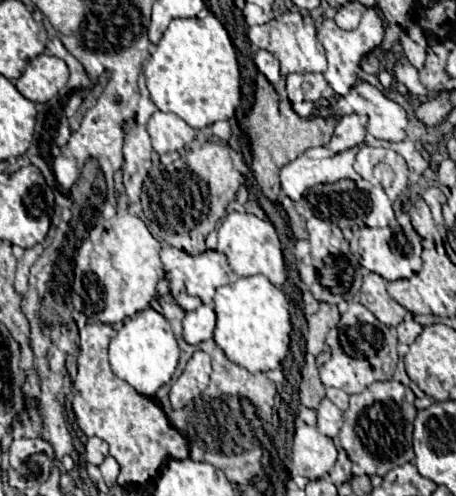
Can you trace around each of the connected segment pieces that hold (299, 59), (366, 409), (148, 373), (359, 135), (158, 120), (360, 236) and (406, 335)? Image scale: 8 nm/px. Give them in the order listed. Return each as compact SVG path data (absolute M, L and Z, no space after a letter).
M286 12L262 26L249 26L247 36L253 54L260 49L265 49L274 52L274 56L278 56L284 76L290 72L300 72L300 70L324 72L326 68L324 50L316 38L316 22L312 16L302 16L300 12Z
M394 380L388 382L374 382L370 388L366 388L360 394L350 396L350 408L344 412L344 426L340 430L340 444L348 452L348 458L358 466L368 476L386 476L390 470L396 466L402 466L406 462L414 460L414 450L412 450L412 430L414 430L414 418L416 418L416 406L414 406L414 392Z
M146 308L138 316L128 318L124 322L124 326L118 330L118 334L110 342L108 356L110 356L112 372L118 378L126 380L138 394L152 398L160 386L170 382L176 370L178 342L174 338L174 332L168 320L154 308Z
M350 114L338 122L338 128L336 128L328 148L332 152L344 152L344 150L350 150L350 148L362 144L364 136L366 136L366 116Z
M154 112L148 120L148 134L152 138L152 148L158 154L178 152L196 140L198 132L190 128L182 118L166 112Z
M368 226L356 228L350 248L360 266L380 274L388 282L410 278L414 274L408 258L396 254L390 248L390 230Z
M404 320L402 324L398 324L396 332L398 332L398 340L400 340L402 344L408 344L408 346L410 346L410 344L420 336L422 326L420 326L418 322L414 322L414 320Z

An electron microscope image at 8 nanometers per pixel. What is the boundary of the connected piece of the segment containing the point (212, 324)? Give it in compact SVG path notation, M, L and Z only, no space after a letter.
M210 306L196 308L194 312L188 312L184 318L184 340L192 346L198 346L204 340L210 340L214 336L216 328L216 314Z

